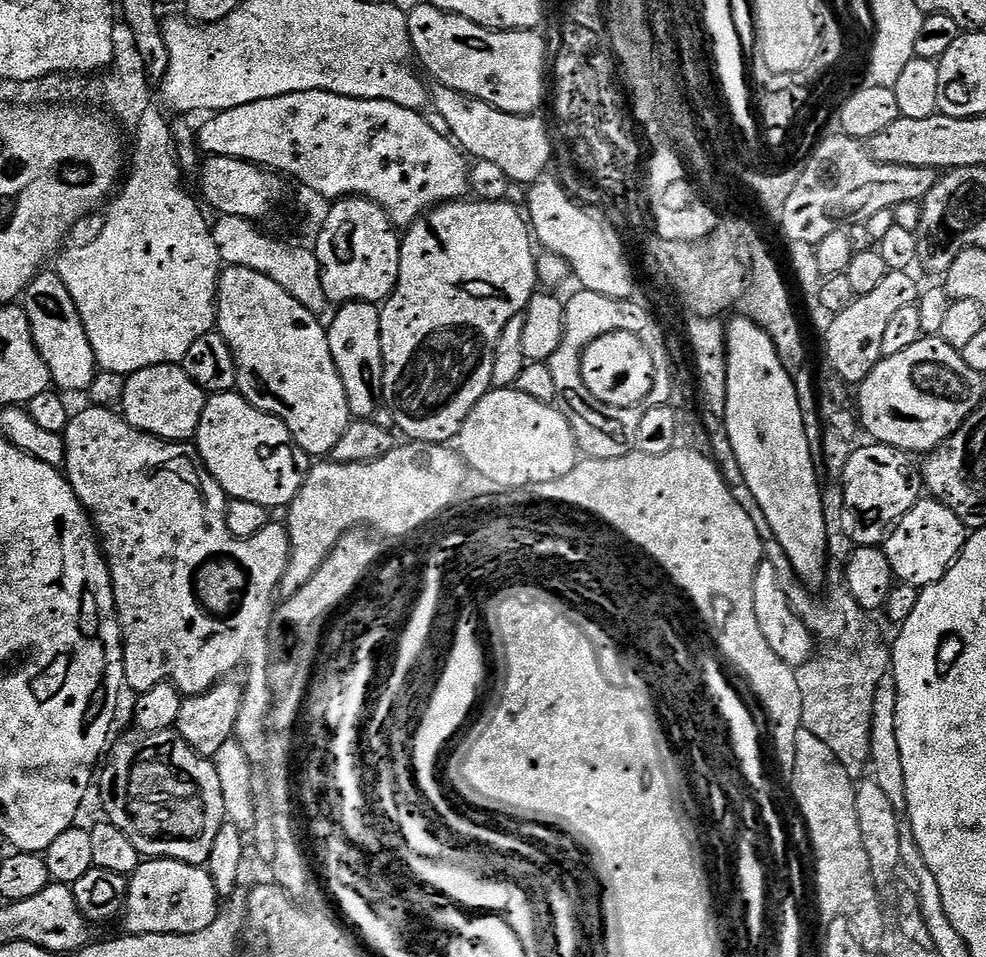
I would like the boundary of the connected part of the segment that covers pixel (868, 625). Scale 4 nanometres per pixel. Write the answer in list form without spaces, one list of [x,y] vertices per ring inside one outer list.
[[[833,556],[829,559],[826,574],[834,574],[836,588],[829,597],[821,597],[822,606],[820,610],[814,608],[806,598],[790,599],[789,604],[796,612],[804,625],[816,637],[824,642],[832,644],[833,648],[841,653],[842,662],[837,662],[834,658],[813,658],[805,664],[796,668],[795,678],[798,683],[798,690],[802,693],[802,726],[816,738],[822,740],[833,750],[835,756],[842,762],[842,766],[847,770],[847,776],[858,782],[865,777],[871,763],[871,733],[872,733],[872,712],[874,698],[877,694],[878,686],[885,677],[891,673],[892,669],[892,649],[891,645],[884,640],[881,630],[872,621],[869,613],[861,606],[853,594],[850,593],[848,580],[848,562],[850,556],[838,558]]]

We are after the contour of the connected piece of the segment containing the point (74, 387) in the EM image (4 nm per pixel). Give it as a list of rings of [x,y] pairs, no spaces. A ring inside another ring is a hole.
[[[41,271],[28,284],[22,307],[31,322],[35,344],[51,371],[53,385],[62,392],[87,391],[98,371],[95,353],[68,288],[55,271],[48,271]]]

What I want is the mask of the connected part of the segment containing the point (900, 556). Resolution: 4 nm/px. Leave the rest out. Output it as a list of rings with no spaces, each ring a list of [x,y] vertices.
[[[921,498],[902,519],[896,521],[882,547],[893,577],[899,583],[919,590],[938,582],[952,569],[969,535],[969,529],[964,527],[954,510],[947,508],[941,500]]]

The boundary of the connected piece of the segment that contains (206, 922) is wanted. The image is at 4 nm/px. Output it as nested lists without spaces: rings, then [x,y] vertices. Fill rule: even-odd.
[[[148,858],[137,866],[128,880],[128,899],[124,902],[122,921],[125,933],[142,934],[198,934],[216,921],[222,911],[222,897],[216,892],[215,882],[207,867],[187,864],[181,860]]]

